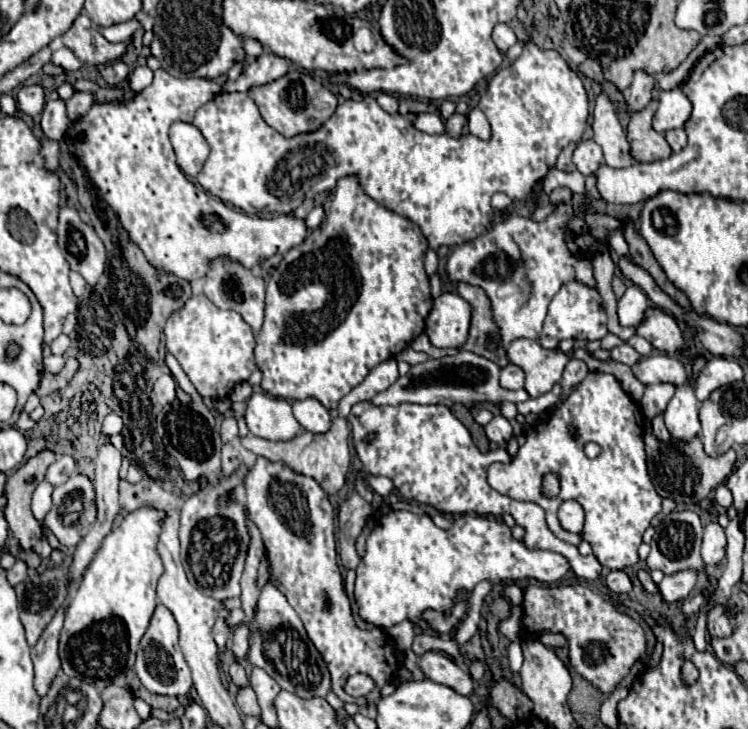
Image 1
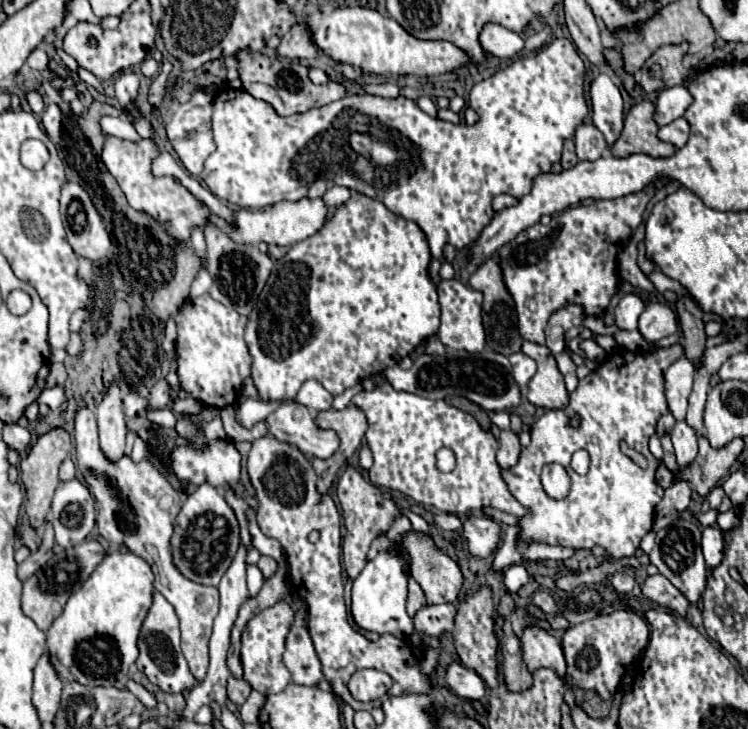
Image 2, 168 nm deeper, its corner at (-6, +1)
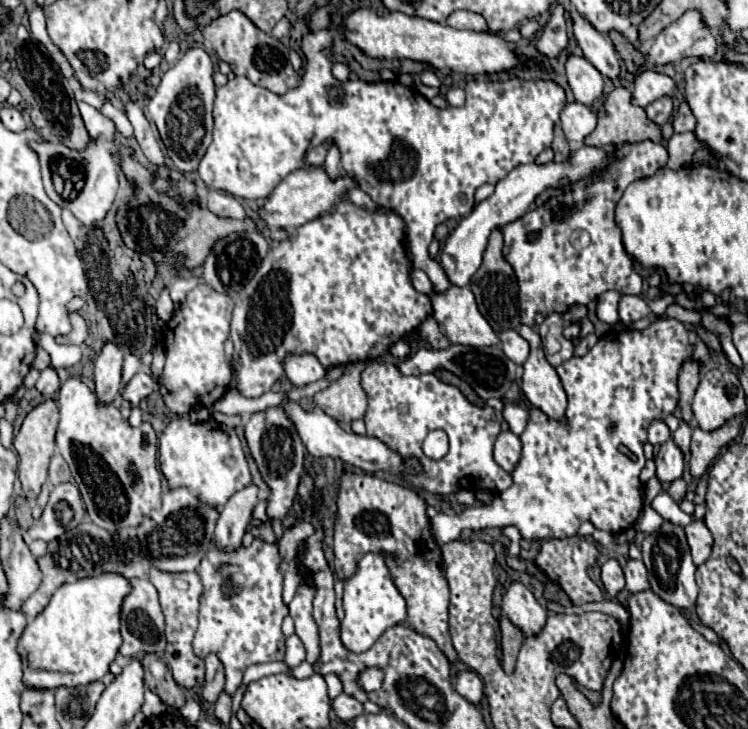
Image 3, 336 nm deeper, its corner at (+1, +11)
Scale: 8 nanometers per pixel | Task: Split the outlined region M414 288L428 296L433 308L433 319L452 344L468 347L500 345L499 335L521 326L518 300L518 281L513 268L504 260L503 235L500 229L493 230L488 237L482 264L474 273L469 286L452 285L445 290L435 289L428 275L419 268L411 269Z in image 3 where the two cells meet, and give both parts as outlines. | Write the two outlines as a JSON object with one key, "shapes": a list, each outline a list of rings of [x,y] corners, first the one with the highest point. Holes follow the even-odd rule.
{"shapes":[[[[500,229],[493,230],[490,233],[482,264],[472,276],[469,287],[476,299],[478,311],[487,320],[488,324],[492,326],[492,330],[497,335],[507,330],[517,330],[521,326],[518,281],[512,266],[504,260],[503,235]]],[[[419,268],[411,269],[411,282],[418,292],[428,296],[433,308],[433,319],[436,319],[441,331],[452,344],[474,348],[500,345],[499,335],[492,330],[492,326],[478,311],[476,299],[469,286],[449,284],[449,288],[437,290],[428,275]]]]}

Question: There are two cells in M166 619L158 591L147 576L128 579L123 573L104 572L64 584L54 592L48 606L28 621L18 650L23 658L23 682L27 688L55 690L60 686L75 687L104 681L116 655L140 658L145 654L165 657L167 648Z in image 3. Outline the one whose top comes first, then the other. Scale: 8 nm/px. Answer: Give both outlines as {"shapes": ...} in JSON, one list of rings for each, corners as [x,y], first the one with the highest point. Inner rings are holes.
{"shapes":[[[[104,572],[64,584],[54,592],[48,606],[28,621],[18,650],[23,658],[23,682],[27,688],[55,690],[60,686],[75,687],[104,681],[109,667],[122,646],[121,614],[124,599],[132,592],[131,579],[123,573]]],[[[147,576],[132,578],[131,583],[132,592],[124,599],[122,607],[120,632],[123,642],[119,654],[132,658],[157,654],[164,658],[167,648],[166,619],[160,606],[158,591]]]]}

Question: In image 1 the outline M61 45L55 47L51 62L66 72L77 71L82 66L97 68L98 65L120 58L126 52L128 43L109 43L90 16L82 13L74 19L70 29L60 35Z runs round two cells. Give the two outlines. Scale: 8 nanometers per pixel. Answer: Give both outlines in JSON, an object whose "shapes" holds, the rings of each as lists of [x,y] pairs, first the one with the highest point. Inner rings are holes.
{"shapes":[[[[84,13],[74,19],[73,25],[60,35],[59,41],[61,45],[71,49],[87,68],[90,68],[90,65],[97,68],[100,64],[120,58],[128,47],[128,43],[109,43],[94,26],[90,16]]],[[[59,45],[61,49],[58,49],[58,46],[55,47],[54,52],[51,56],[51,62],[56,66],[62,67],[66,72],[77,71],[82,68],[82,61],[79,61],[79,58],[75,56],[75,53],[68,49],[67,46]]]]}

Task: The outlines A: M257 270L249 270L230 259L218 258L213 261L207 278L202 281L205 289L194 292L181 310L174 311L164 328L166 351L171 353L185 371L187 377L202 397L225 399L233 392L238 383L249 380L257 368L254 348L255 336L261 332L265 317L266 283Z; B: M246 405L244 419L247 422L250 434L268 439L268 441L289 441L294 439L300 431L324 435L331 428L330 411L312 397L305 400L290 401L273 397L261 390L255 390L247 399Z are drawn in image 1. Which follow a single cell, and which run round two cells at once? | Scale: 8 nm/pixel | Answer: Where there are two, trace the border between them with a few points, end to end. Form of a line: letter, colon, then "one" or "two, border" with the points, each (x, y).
A: two, border (202, 292), (221, 308), (235, 310), (250, 327), (254, 336)
B: two, border (292, 401), (292, 415), (302, 430)

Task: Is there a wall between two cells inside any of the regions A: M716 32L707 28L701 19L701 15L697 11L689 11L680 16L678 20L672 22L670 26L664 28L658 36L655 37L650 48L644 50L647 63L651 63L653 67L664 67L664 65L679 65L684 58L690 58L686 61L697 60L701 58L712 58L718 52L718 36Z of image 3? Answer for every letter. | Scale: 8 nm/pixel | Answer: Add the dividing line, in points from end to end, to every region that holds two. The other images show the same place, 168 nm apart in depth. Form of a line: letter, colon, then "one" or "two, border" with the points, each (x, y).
A: one

